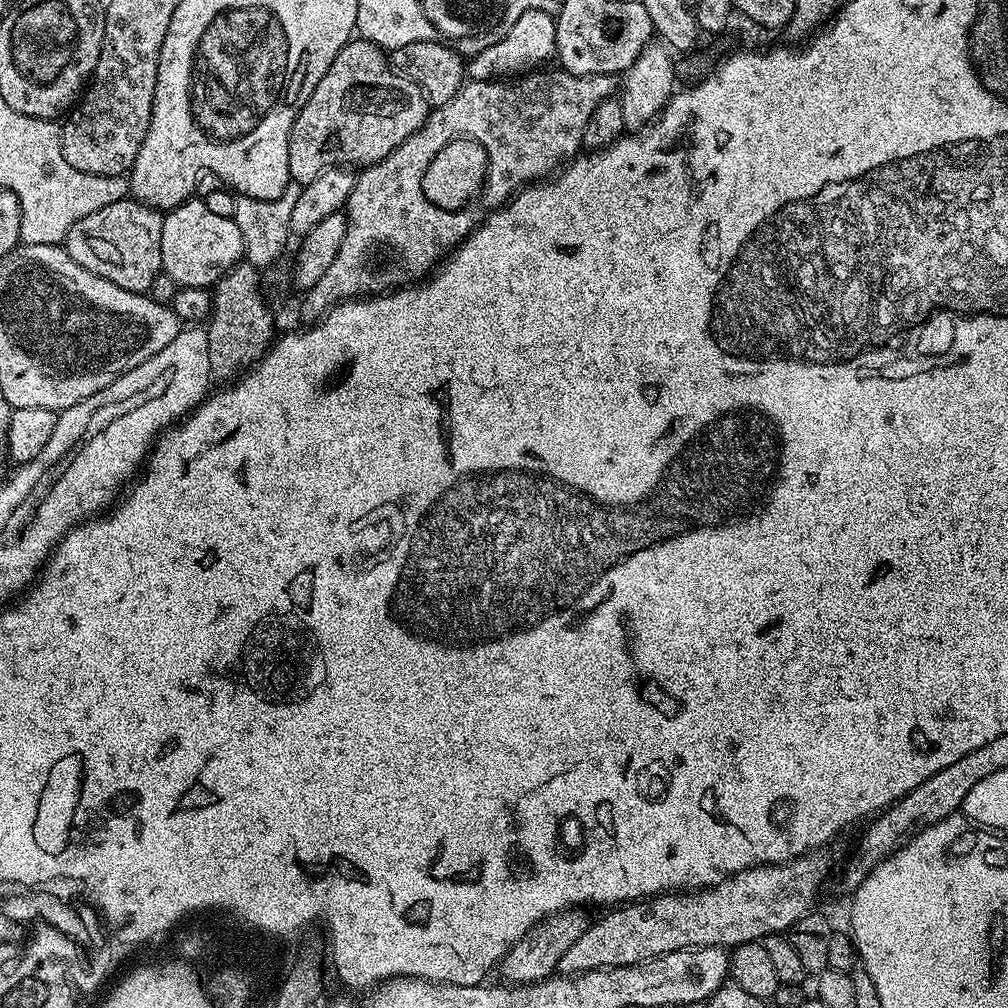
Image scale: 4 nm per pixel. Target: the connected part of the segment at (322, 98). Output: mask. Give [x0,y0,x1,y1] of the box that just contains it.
[288,38,429,186]

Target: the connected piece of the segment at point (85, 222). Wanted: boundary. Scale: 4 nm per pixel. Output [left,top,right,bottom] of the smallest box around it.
[62,198,162,293]

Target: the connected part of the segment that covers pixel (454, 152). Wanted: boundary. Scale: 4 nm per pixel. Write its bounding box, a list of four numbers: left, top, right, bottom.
[423,137,491,220]

